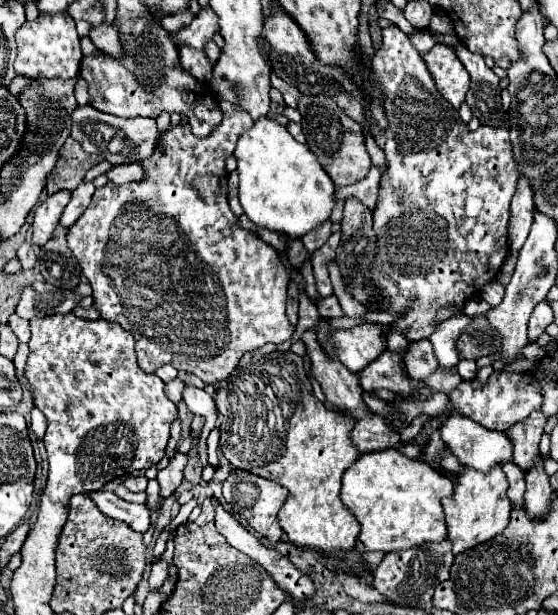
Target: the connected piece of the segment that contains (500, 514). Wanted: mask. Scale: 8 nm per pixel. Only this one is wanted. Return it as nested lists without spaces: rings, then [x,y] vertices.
[[[464,466],[464,472],[458,474],[454,496],[442,500],[446,524],[448,524],[448,540],[454,546],[452,548],[454,554],[470,550],[470,548],[498,536],[508,526],[512,504],[506,498],[506,490],[508,490],[508,482],[506,482],[506,476],[500,466],[492,468],[488,474]]]

